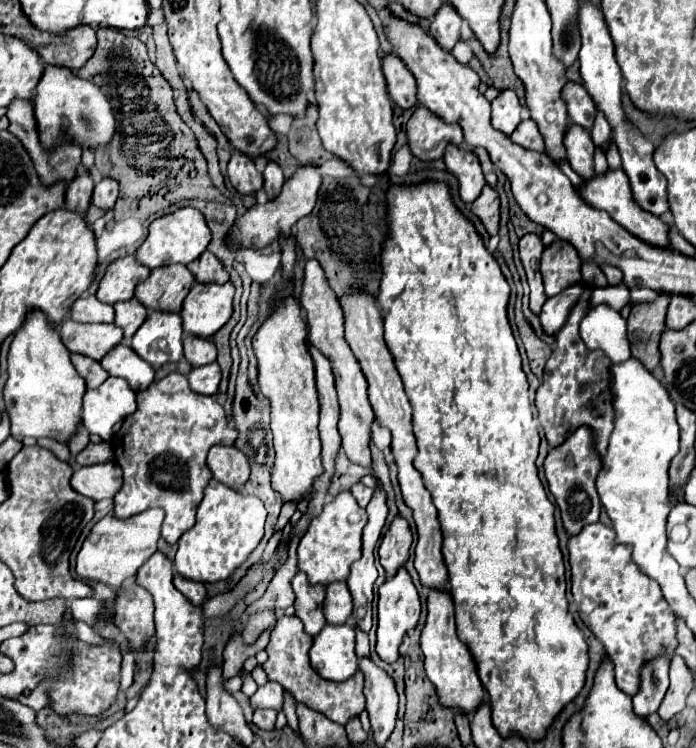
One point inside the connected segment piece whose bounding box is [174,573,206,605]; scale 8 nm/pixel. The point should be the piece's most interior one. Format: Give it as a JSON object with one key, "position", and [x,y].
{"position":[195,592]}

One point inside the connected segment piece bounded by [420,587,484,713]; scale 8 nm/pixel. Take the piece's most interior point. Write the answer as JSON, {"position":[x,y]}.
{"position":[448,662]}

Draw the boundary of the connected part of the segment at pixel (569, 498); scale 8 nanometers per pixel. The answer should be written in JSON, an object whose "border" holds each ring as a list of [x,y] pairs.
{"border":[[[580,425],[574,429],[566,441],[558,447],[552,447],[544,459],[544,473],[548,479],[548,489],[556,497],[556,503],[562,513],[564,529],[568,535],[578,533],[584,525],[596,523],[600,515],[600,495],[596,493],[596,473],[600,471],[600,457],[596,451],[596,437],[590,427]]]}

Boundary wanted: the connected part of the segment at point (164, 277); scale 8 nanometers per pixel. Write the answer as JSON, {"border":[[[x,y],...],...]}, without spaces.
{"border":[[[184,265],[156,267],[148,279],[136,285],[136,299],[152,311],[180,313],[192,281],[194,277]]]}

